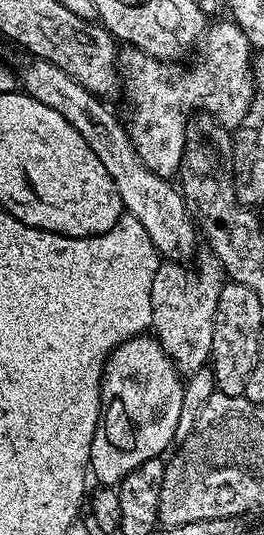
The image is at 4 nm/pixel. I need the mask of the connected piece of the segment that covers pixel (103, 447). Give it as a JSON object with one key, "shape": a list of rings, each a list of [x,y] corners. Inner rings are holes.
{"shape":[[[140,335],[122,341],[107,356],[103,364],[103,382],[99,384],[99,425],[93,435],[91,444],[91,464],[89,473],[92,478],[99,480],[103,487],[118,486],[120,481],[129,475],[141,463],[154,457],[163,457],[171,441],[176,440],[177,419],[181,415],[181,395],[184,384],[181,374],[175,368],[170,355],[164,351],[163,346],[151,335]]]}

